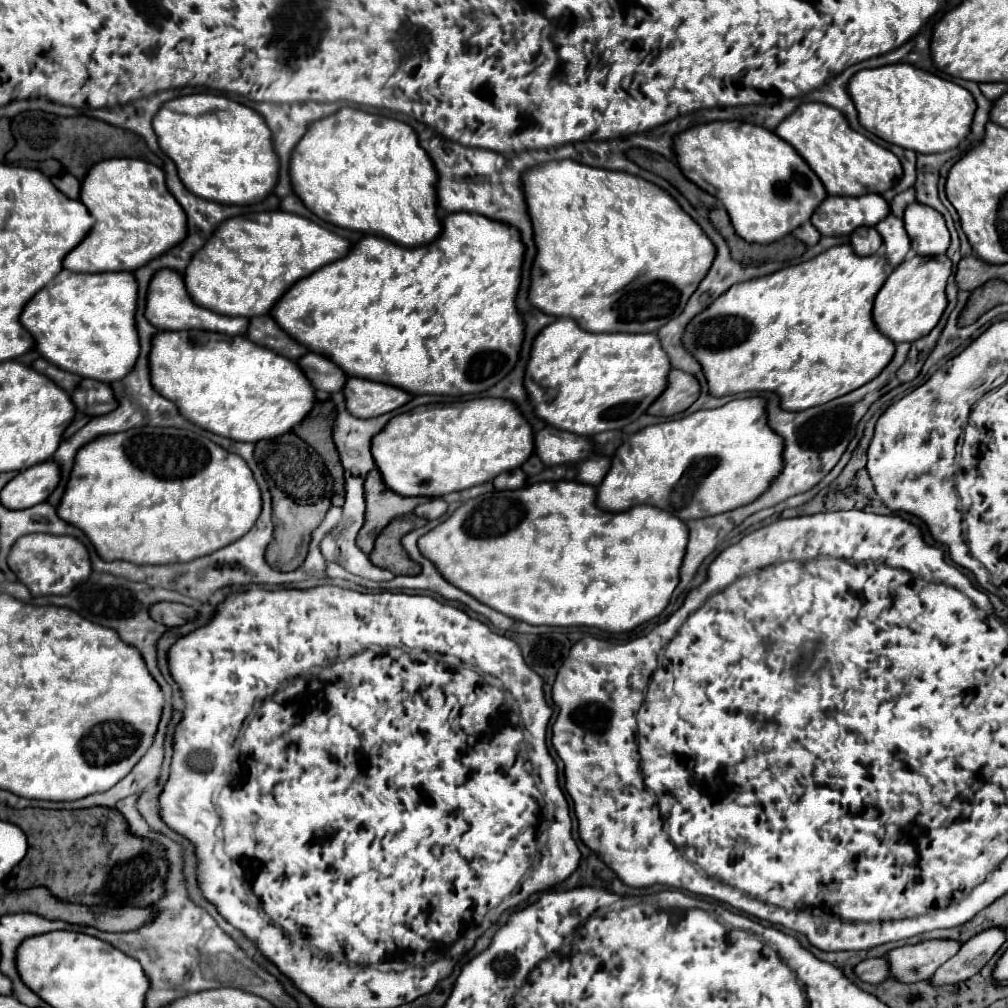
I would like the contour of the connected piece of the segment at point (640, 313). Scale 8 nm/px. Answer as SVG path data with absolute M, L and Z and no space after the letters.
M562 159L528 169L522 175L522 191L536 241L528 301L546 315L574 319L584 331L658 331L682 313L692 289L712 265L712 243L704 231L664 189L642 177Z

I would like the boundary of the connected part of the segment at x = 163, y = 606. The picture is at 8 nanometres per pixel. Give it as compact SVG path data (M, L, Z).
M156 603L150 607L148 611L156 623L162 623L166 627L176 627L176 625L184 625L186 621L194 619L196 611L192 607L180 605L180 603Z

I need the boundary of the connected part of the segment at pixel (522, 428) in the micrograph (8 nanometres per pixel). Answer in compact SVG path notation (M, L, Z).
M474 397L468 401L430 403L412 411L394 415L376 437L372 437L372 457L388 489L404 497L444 497L452 491L464 491L492 481L496 475L522 467L532 455L532 427L510 401L492 397Z

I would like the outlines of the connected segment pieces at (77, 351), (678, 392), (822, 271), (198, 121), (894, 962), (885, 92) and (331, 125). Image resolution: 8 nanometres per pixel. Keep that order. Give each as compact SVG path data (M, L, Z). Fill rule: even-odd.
M62 269L24 305L20 323L30 331L36 351L46 361L80 377L110 383L124 377L140 353L134 309L136 279L132 273L72 273Z
M672 369L668 373L668 385L662 391L662 395L648 407L646 413L658 415L658 417L670 417L674 413L686 411L700 393L700 385L696 377L690 373L684 373L680 369Z
M836 245L810 261L732 285L688 321L682 337L684 349L700 363L706 375L708 393L722 397L744 391L770 391L780 397L784 411L804 411L872 381L894 353L894 343L872 321L874 297L886 281L884 263L878 255L860 257L850 245Z
M198 93L166 101L152 119L160 149L176 163L190 193L224 205L262 201L276 185L276 157L268 149L268 129L258 113L222 95Z
M922 941L916 945L894 947L886 953L890 975L900 983L918 983L934 975L960 949L958 941Z
M908 63L862 69L850 77L846 91L866 131L916 153L942 153L954 149L970 133L976 111L972 95L964 87Z
M342 107L334 115L310 123L304 137L292 149L290 181L302 203L326 223L376 235L402 247L420 247L440 235L442 227L436 217L434 189L436 169L432 169L432 161L428 161L424 149L420 149L414 129L398 119Z

